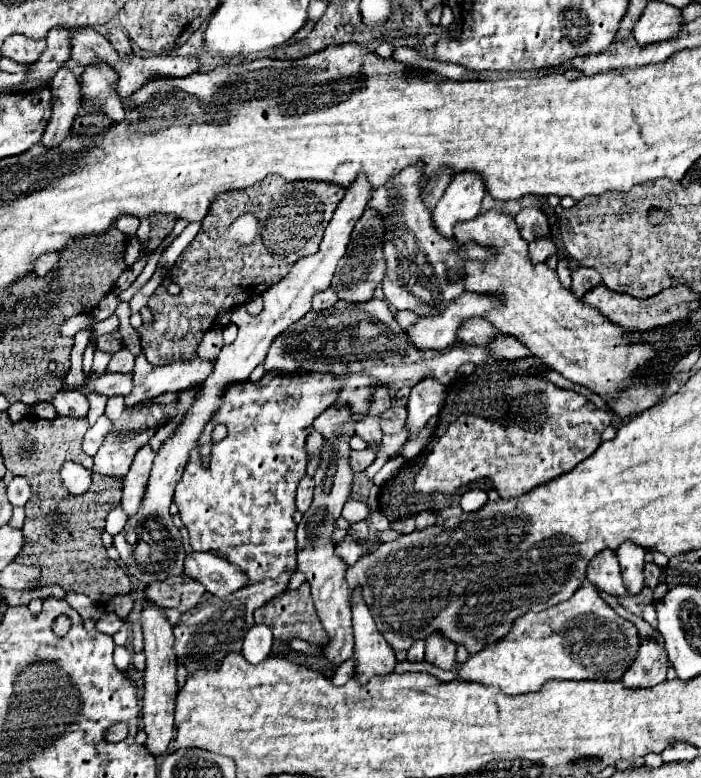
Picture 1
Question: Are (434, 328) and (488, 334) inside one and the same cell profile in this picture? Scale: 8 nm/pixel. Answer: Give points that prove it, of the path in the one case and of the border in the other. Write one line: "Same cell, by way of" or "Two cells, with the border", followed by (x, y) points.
Two cells, with the border (456, 340), (456, 335), (458, 334), (460, 327), (463, 326), (463, 322), (467, 322), (467, 320), (471, 318), (485, 318)

